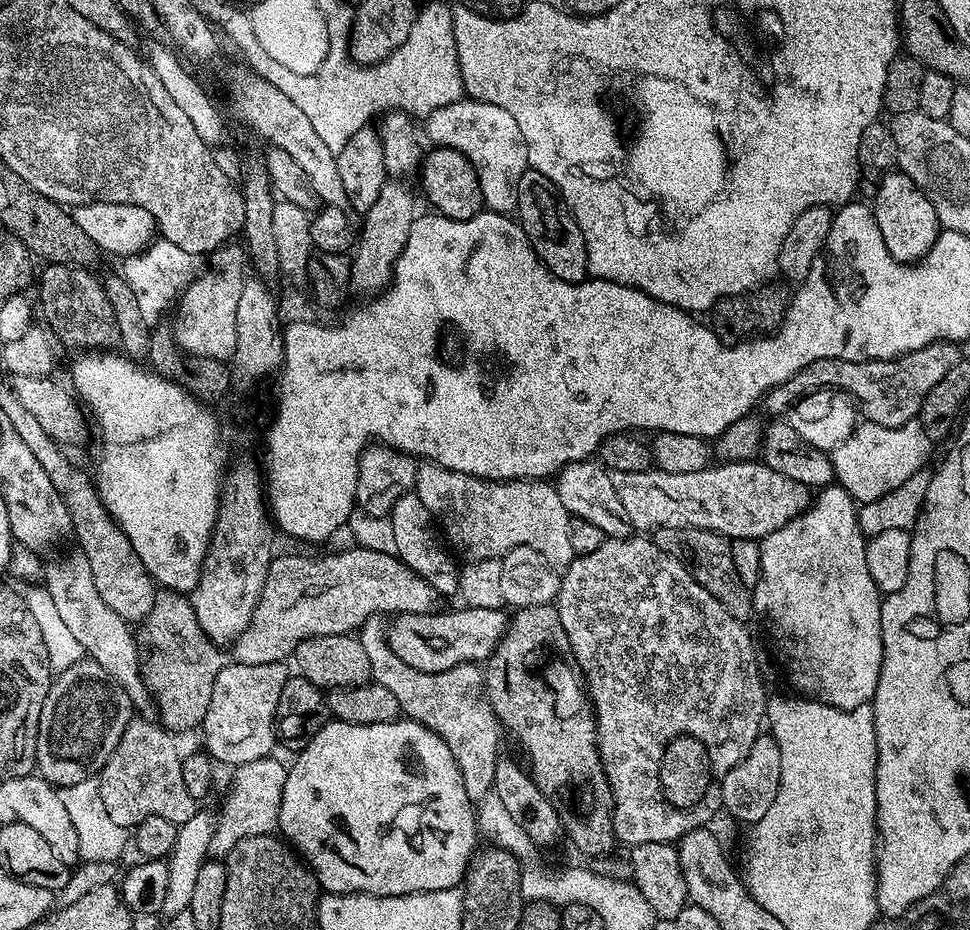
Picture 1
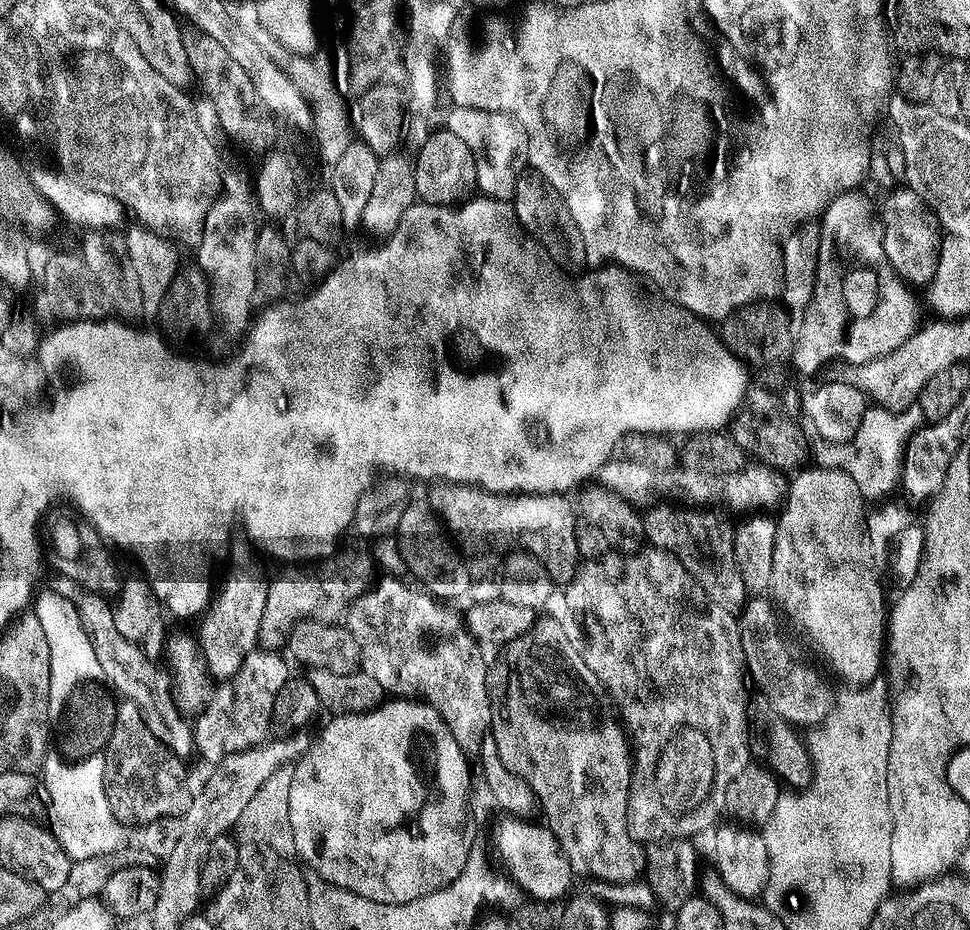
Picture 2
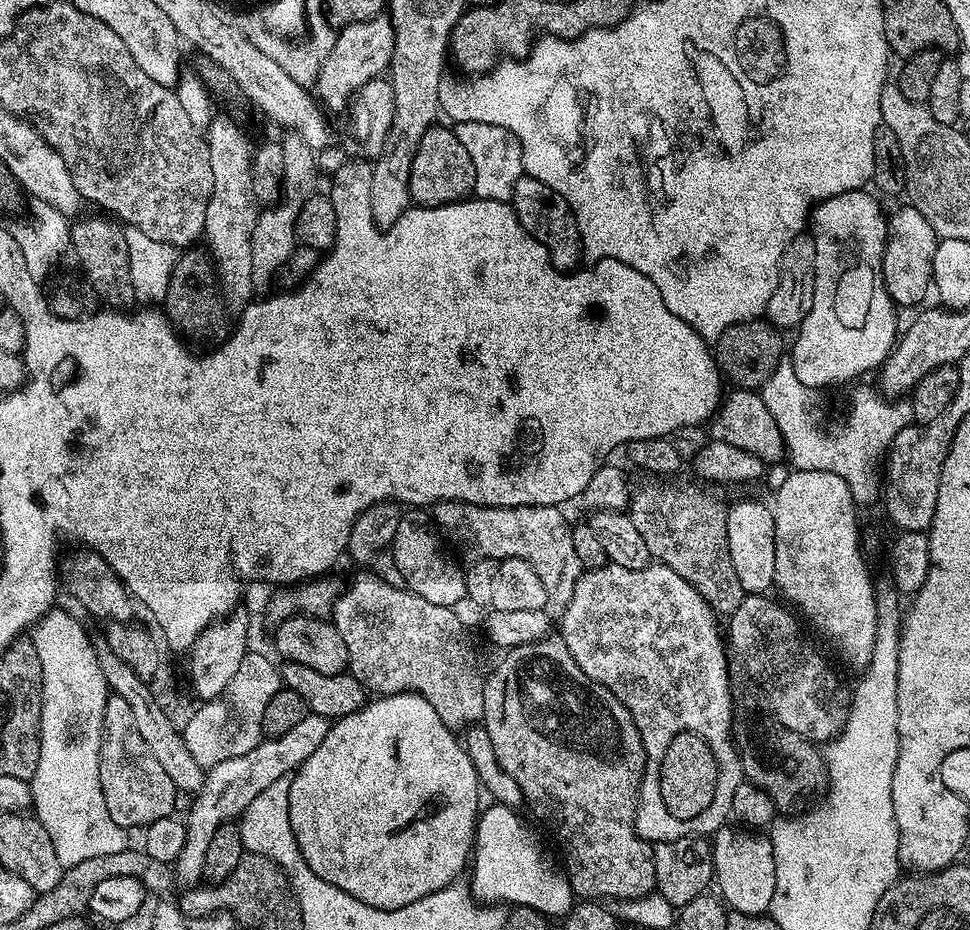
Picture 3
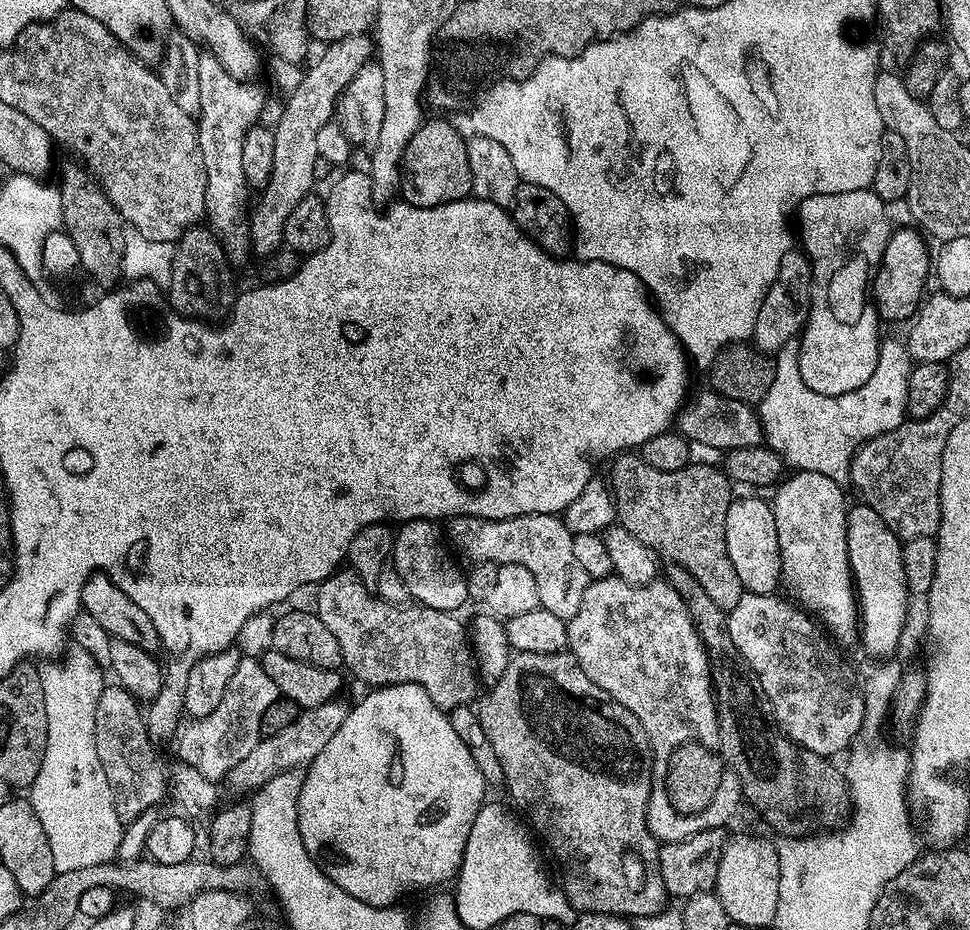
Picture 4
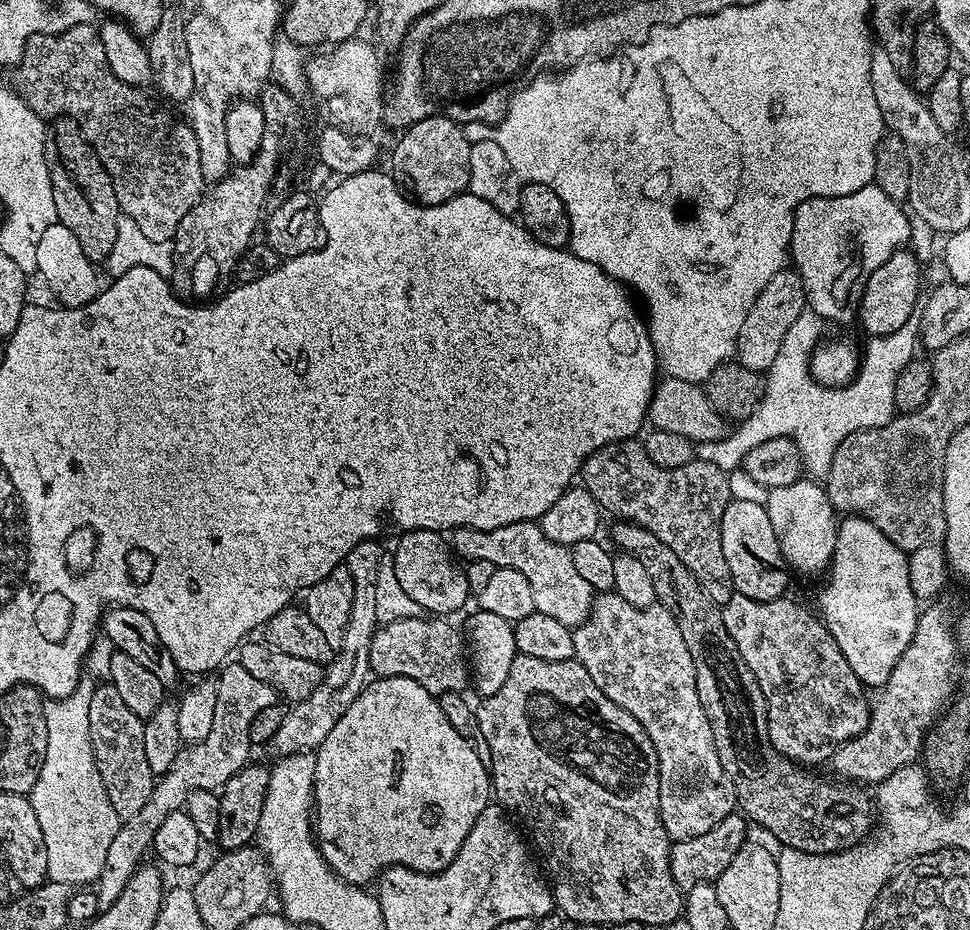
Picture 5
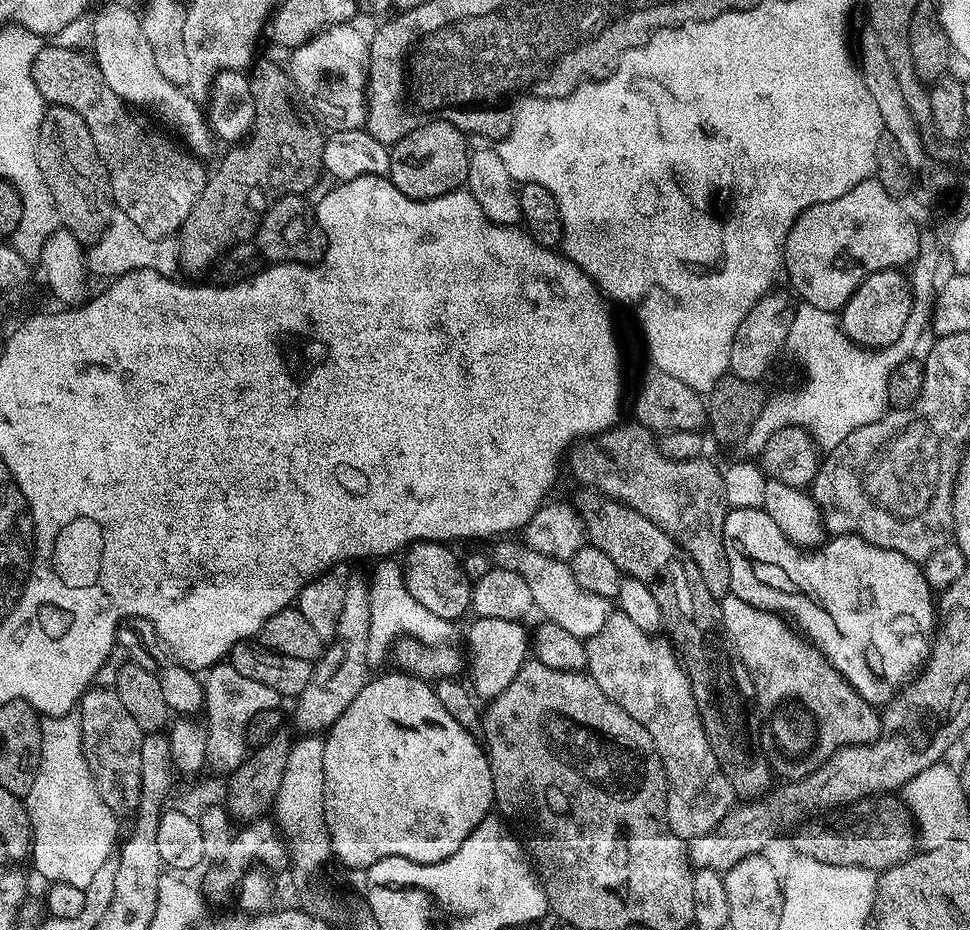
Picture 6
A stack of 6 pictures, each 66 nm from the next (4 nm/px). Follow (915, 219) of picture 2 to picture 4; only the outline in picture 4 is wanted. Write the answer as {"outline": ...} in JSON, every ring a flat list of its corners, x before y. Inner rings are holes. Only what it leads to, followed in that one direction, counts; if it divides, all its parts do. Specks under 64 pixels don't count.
{"outline":[[915,227,900,228,887,237,880,266,870,281,870,296,881,321,905,320,915,317,925,299,924,287,928,284,928,271,933,271,934,260,928,257,929,241]]}

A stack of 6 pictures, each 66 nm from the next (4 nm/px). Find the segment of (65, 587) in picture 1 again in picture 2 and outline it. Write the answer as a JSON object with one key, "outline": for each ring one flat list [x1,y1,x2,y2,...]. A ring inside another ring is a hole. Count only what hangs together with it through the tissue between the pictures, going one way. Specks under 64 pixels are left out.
{"outline":[[80,594,80,597,78,597,78,598,75,597,75,600,74,600,74,607,76,610,76,614,77,614,78,618,80,619,80,626,81,626,82,630,84,631,84,633,86,633,88,635,88,638,90,640,90,646,92,646,94,648,94,658,98,658,98,666,102,666,103,679,105,681,109,680,109,682,107,681,107,683,109,685,111,685,111,687,113,689,115,689,115,691,117,693,119,693,119,695,121,697,123,697,123,699,132,700,135,702,135,704,138,706,138,710,142,714,142,718,146,722,146,726,150,730,150,734,154,734,155,736,157,736,158,739,160,739,160,741,165,744,165,746,168,748,169,752,172,753,173,757,181,758,180,756,188,756,190,754,193,755,193,752,194,752,194,728,193,728,193,725,191,723,189,723,189,721,187,719,184,719,182,716,178,715,175,705,174,705,173,697,171,695,169,695,169,693,167,696,166,693,160,692,160,676,158,673,156,673,155,666,152,665,150,661,148,661,148,660,151,660,149,653,145,652,143,647,141,647,141,645,139,643,137,643,137,641,127,640,126,638,124,638,122,636,121,631,119,631,117,629,117,627,115,626,114,614,112,613,112,608,110,607,109,601,106,602,104,600,106,600,105,597,100,594]]}

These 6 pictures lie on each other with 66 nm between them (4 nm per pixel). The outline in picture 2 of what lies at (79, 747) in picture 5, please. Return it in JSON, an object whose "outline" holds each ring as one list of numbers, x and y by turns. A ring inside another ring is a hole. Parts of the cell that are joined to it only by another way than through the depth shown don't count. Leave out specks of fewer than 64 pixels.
{"outline":[[37,591,34,596,34,611,46,633,46,646,50,646,50,686,53,693,67,693,83,682,99,681,102,666,98,666,98,658,94,658,94,648,90,646,88,635,80,626,73,601,67,600,60,592],[97,754,77,762,49,763,42,772,42,788,48,791,50,830,72,861,98,858,98,854,125,851,129,829,110,810,104,789,104,758]]}

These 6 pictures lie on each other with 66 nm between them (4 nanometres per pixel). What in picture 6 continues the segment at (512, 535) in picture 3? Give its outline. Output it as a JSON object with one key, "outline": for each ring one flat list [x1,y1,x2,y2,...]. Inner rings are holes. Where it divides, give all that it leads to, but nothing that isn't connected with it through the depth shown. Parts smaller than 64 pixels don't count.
{"outline":[[500,538,490,548,493,565,517,572,526,578,526,586,530,586,530,598,535,611,541,612,543,619,549,624,563,626,569,634,581,638,593,636,602,628,608,615,614,611,613,601,604,596,590,594,590,590,582,590,578,582,574,582,571,567,563,560,555,560,534,549,527,542,516,538]]}

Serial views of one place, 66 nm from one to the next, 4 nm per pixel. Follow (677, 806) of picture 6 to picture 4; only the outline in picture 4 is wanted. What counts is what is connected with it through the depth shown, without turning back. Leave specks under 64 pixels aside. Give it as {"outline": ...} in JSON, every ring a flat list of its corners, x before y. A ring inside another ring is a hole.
{"outline":[[615,574,602,578,601,580,592,580,586,586,586,590,582,594,582,602,578,606,578,610,567,620,568,626,568,648,570,654,578,662,578,666,582,666,582,670,586,674,586,678,590,678,590,682,594,682,602,690,606,690,606,694,610,694,622,706,626,706,626,710,630,710,630,714,634,714,634,718,638,718,638,722,642,726,642,730,648,739,648,745,652,748,652,759,655,767,652,770,652,789,650,790,650,798,648,799,648,809,646,810,646,822,650,834,654,834,656,839,669,844,670,842,678,842,690,838,694,834,698,834,702,830,710,830,711,828,724,828,732,820,732,815,739,810,740,804,742,808,742,797,740,795,740,779,736,777,731,770,725,771,723,778,720,780,718,790,714,794,714,798,700,812,695,812,689,816,681,816,674,810,674,806,668,797,666,790,666,768,670,754,680,744,698,743,705,744,707,748,715,749,718,742,718,714,716,713,716,698,712,695,712,667,708,664,708,655,704,649,704,643,700,641,698,630,694,626,694,622,690,618,688,608,684,605,684,599,674,590,671,584,663,579,657,578,650,584,631,584,623,580,621,576]]}

